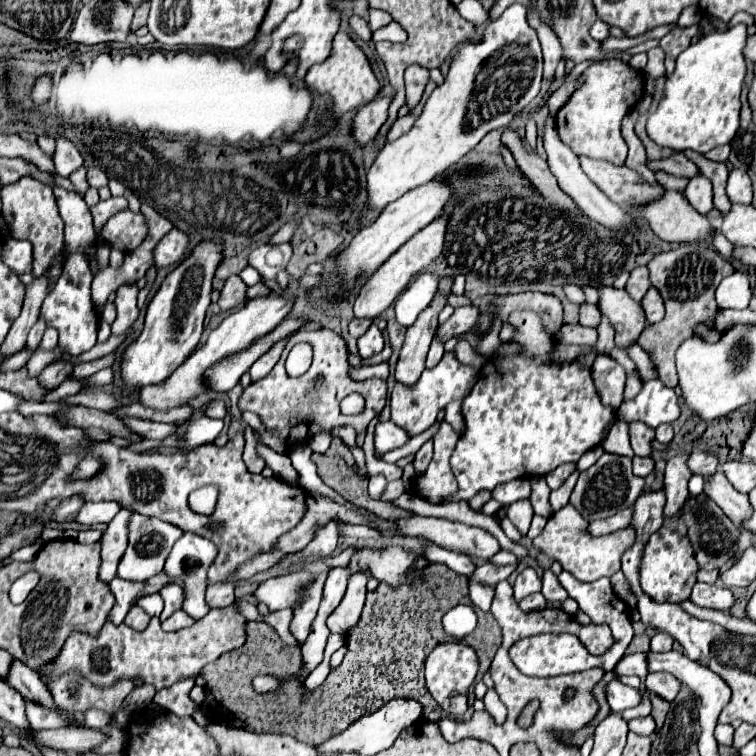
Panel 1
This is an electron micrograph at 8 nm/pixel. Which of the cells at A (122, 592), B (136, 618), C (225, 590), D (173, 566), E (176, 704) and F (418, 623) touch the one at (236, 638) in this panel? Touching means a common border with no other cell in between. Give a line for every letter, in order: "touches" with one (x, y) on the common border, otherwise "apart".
A: touches (113, 623)
B: touches (137, 629)
C: touches (221, 607)
D: touches (203, 616)
E: touches (176, 681)
F: touches (228, 651)

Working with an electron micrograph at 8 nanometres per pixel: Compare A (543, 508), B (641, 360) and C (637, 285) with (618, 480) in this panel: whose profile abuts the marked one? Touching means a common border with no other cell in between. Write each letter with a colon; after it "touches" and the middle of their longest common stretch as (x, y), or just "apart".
A: apart
B: apart
C: apart

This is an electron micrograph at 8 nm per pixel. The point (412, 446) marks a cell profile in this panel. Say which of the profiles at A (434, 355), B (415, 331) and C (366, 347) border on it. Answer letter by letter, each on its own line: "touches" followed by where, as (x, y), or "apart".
A: apart
B: apart
C: apart

